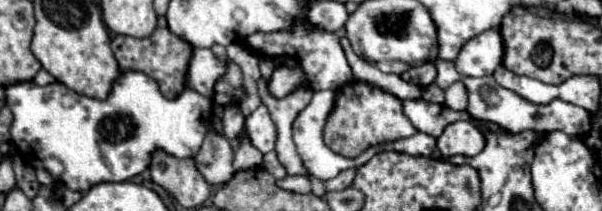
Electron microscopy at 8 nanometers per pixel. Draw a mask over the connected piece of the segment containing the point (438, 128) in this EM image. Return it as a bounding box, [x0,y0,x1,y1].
[403,99,473,135]

